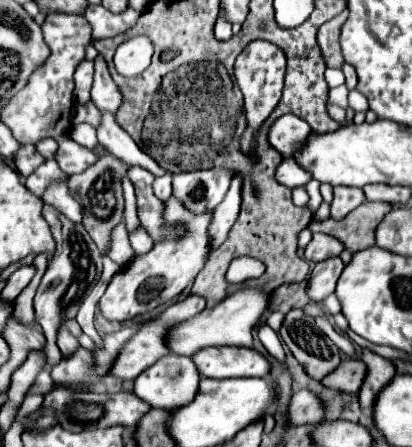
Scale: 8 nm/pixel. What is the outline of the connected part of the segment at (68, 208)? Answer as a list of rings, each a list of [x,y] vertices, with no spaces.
[[[69,178],[59,180],[59,182],[51,182],[47,186],[47,190],[43,192],[43,200],[49,202],[51,206],[55,206],[57,210],[65,212],[67,218],[71,218],[75,222],[81,220],[81,206],[77,206],[77,202],[71,198]]]

